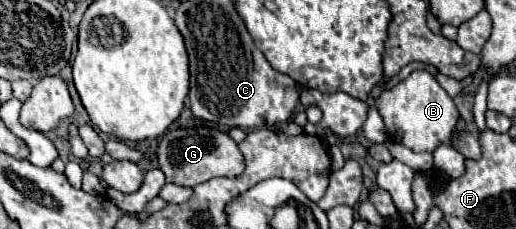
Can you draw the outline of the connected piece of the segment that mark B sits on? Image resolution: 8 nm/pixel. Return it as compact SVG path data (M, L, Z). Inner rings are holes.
M424 70L412 72L406 80L398 82L388 92L382 92L382 96L376 100L376 110L386 124L390 140L410 148L412 152L432 154L440 144L450 146L450 140L458 130L460 114L454 100L444 92L436 78Z

